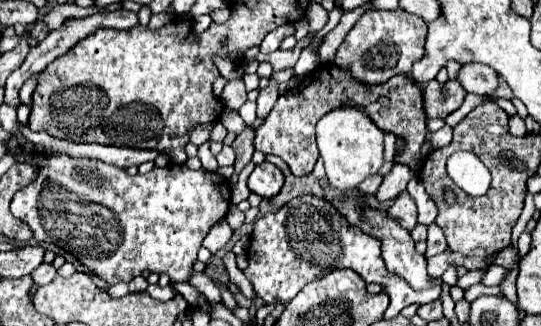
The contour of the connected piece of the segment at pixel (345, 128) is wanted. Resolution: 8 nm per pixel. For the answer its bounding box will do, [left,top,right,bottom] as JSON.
[316,108,384,192]

